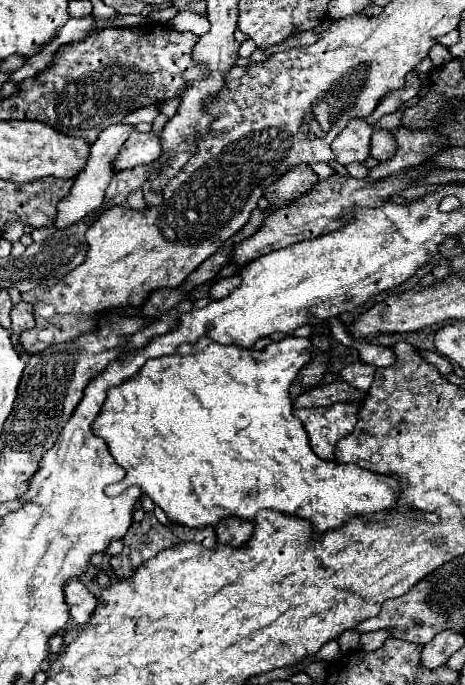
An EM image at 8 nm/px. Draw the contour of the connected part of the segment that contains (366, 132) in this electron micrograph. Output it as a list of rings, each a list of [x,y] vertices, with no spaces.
[[[352,118],[348,126],[338,134],[332,142],[334,156],[340,164],[364,162],[370,156],[370,136],[374,132],[374,124],[366,118]]]

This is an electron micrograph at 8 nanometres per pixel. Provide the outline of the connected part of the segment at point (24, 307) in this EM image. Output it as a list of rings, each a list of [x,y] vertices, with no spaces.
[[[28,302],[16,304],[16,306],[12,308],[12,312],[10,312],[10,318],[12,318],[12,328],[10,328],[10,332],[12,332],[12,342],[14,342],[14,346],[18,348],[20,334],[22,334],[24,330],[28,330],[28,328],[34,326],[34,310],[32,310],[32,304],[28,304]]]

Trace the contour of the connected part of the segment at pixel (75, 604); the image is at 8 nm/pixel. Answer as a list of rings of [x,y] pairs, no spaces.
[[[80,580],[68,582],[68,586],[64,590],[66,590],[66,596],[68,596],[70,614],[74,618],[74,624],[78,624],[78,626],[86,624],[96,610],[96,604],[98,604],[96,596]]]

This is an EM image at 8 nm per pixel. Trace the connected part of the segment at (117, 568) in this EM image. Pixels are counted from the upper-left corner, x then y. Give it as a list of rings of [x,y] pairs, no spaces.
[[[146,514],[142,522],[134,522],[128,530],[128,534],[124,536],[124,550],[118,554],[118,556],[112,556],[110,558],[110,564],[112,564],[112,572],[118,576],[118,578],[128,578],[134,574],[134,570],[144,564],[146,560],[154,558],[158,552],[162,552],[164,548],[172,548],[176,544],[182,544],[182,542],[200,542],[204,544],[206,548],[214,548],[216,546],[216,534],[212,528],[204,528],[204,530],[190,530],[186,526],[180,526],[180,524],[170,524],[170,526],[164,526],[160,524],[154,514]]]

